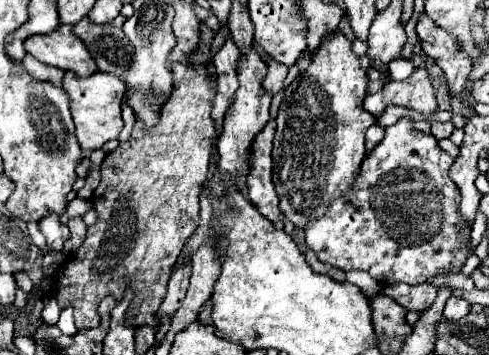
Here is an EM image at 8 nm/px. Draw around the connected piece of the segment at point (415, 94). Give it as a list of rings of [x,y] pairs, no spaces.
[[[416,68],[406,80],[390,80],[384,88],[372,96],[366,96],[364,108],[374,116],[382,116],[386,106],[406,106],[420,114],[430,114],[436,110],[436,92],[430,76],[424,68]]]

